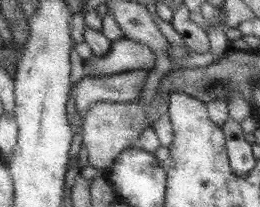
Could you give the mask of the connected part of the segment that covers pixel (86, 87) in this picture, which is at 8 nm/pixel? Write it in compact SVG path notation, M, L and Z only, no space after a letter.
M148 67L147 70L132 70L103 75L103 77L84 77L81 79L72 88L71 94L82 123L85 121L87 110L92 103L101 100L119 103L135 101L145 87L149 71L151 71L151 67Z

